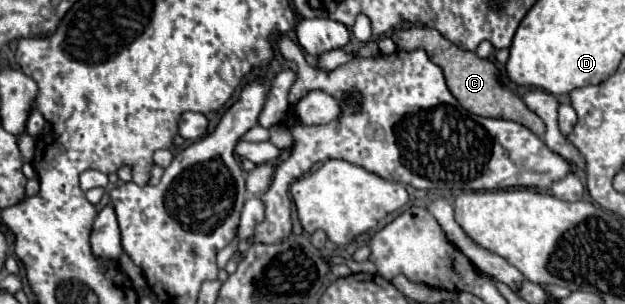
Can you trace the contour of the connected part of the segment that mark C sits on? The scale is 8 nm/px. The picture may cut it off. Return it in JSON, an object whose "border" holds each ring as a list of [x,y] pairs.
{"border":[[[410,26],[410,28],[402,28],[402,30],[394,30],[392,40],[402,50],[416,50],[416,48],[426,50],[430,60],[444,70],[446,84],[448,84],[452,96],[468,112],[478,114],[478,116],[488,116],[488,118],[514,120],[518,124],[530,128],[536,136],[542,136],[546,132],[546,124],[542,122],[542,118],[538,118],[532,110],[528,110],[528,106],[522,102],[522,98],[516,96],[510,88],[506,88],[498,80],[500,78],[500,70],[496,68],[494,62],[478,58],[476,52],[468,52],[468,50],[462,50],[462,48],[454,46],[450,40],[446,40],[442,34],[438,34],[438,30],[428,28],[428,26]]]}

